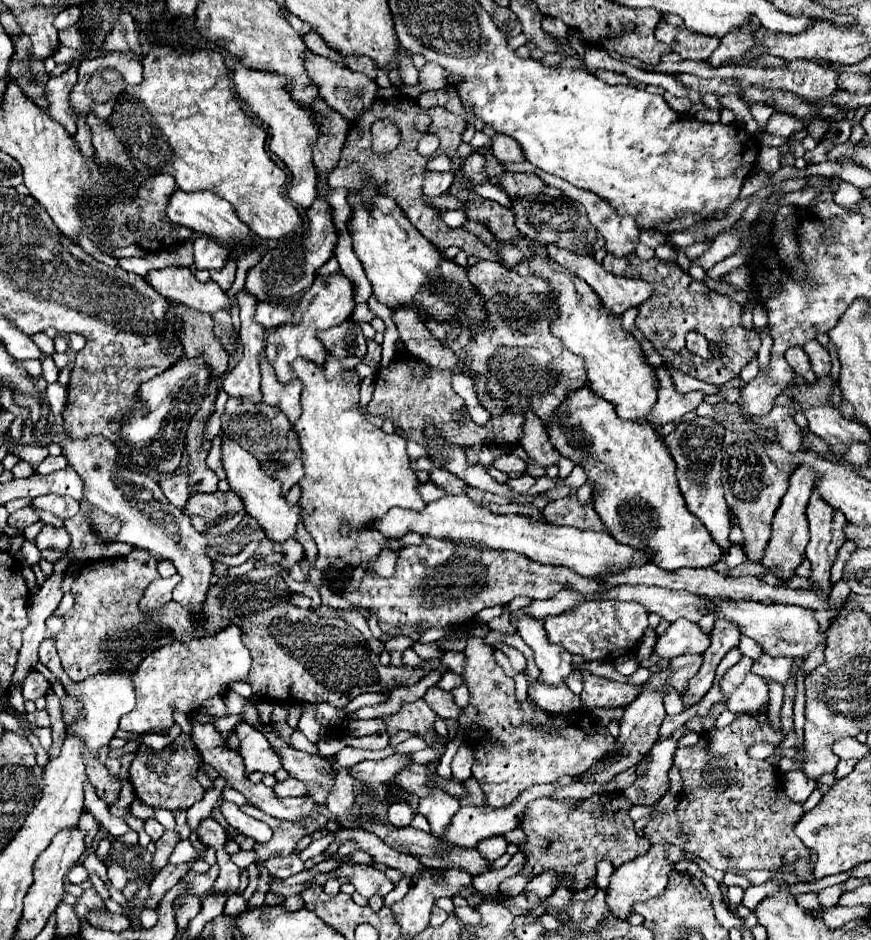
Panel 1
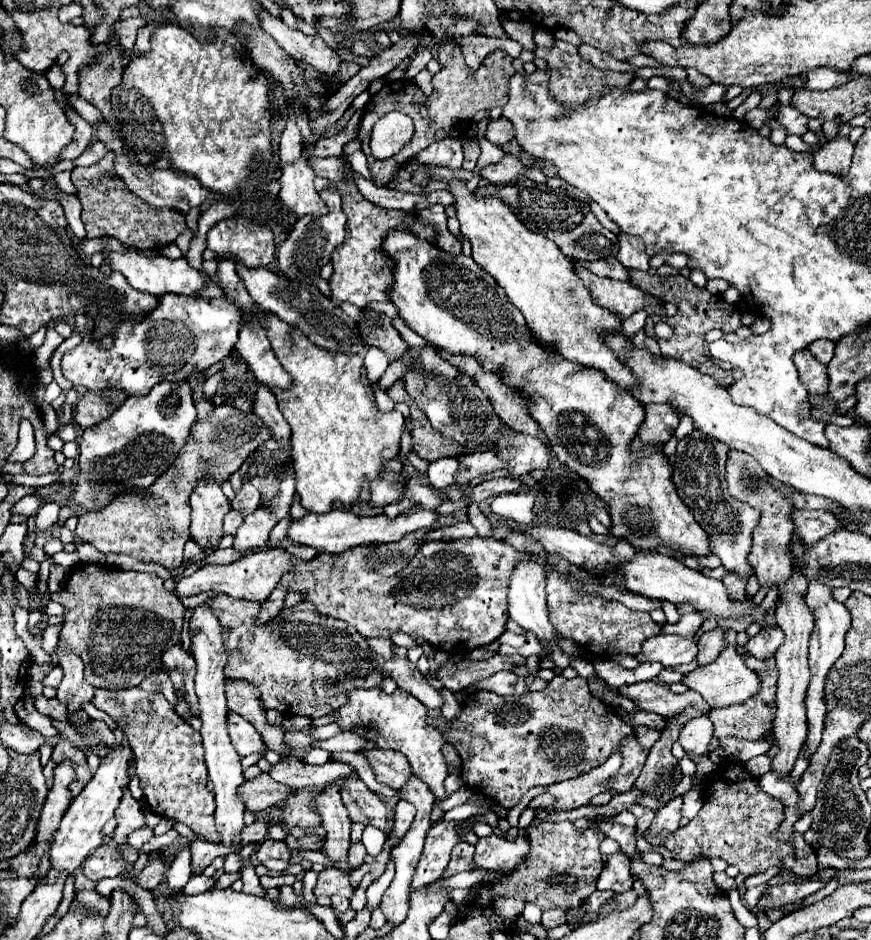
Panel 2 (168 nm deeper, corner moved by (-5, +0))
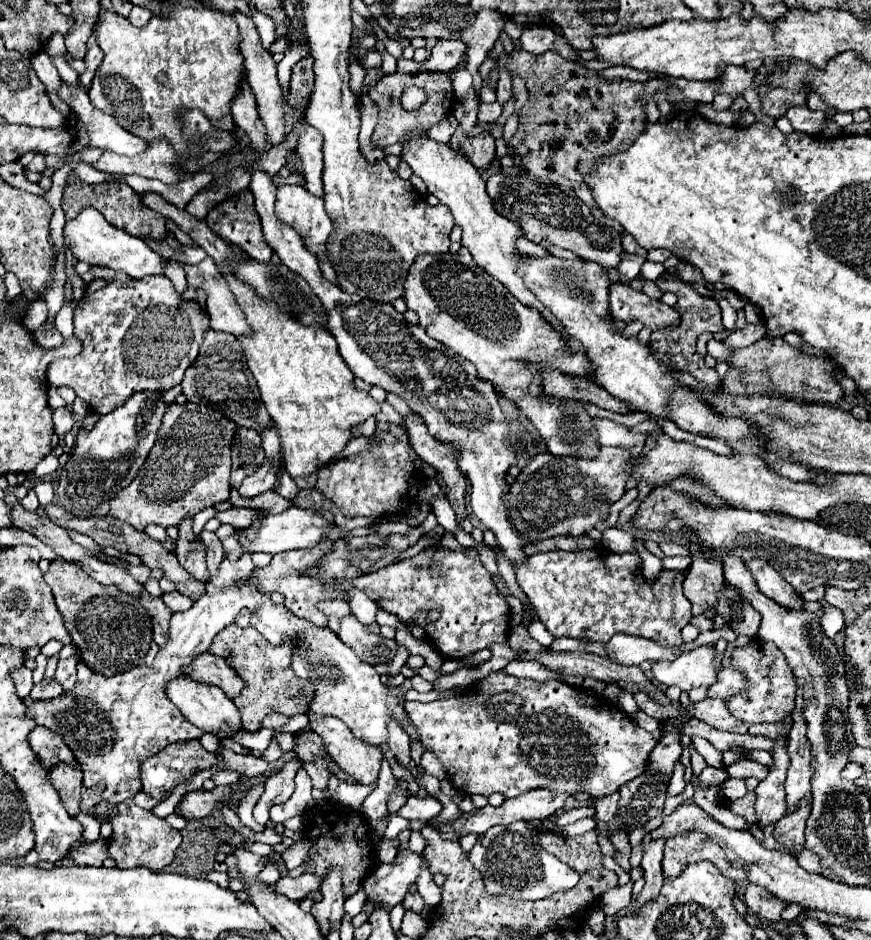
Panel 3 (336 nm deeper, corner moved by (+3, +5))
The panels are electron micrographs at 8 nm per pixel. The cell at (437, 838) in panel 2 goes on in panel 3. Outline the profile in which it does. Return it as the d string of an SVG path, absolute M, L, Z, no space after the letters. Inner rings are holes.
M400 850L392 864L380 864L366 880L366 904L370 910L376 906L388 906L388 910L400 904L408 892L408 886L416 882L422 868L422 856L408 850Z

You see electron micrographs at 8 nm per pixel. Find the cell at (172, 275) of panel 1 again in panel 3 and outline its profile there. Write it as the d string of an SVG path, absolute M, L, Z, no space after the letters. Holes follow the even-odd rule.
M84 208L76 216L76 220L66 220L64 238L68 240L76 260L88 262L90 266L108 266L112 270L124 270L132 278L164 274L164 268L166 268L166 260L160 254L156 254L152 248L148 248L140 238L130 236L128 232L108 224L106 218L94 208Z

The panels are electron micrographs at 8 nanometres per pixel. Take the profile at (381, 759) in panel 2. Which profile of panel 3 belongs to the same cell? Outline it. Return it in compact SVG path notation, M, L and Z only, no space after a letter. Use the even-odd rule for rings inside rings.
M326 716L322 720L312 720L310 728L324 740L326 752L332 760L358 782L372 784L380 772L382 750L352 736L348 726L338 718Z

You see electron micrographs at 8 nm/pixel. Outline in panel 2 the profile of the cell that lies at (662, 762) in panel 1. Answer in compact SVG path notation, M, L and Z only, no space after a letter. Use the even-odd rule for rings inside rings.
M674 797L668 803L664 803L662 807L654 809L654 821L650 825L652 831L652 845L662 845L660 843L660 833L670 833L678 829L678 821L680 821L680 809L682 809L682 797Z

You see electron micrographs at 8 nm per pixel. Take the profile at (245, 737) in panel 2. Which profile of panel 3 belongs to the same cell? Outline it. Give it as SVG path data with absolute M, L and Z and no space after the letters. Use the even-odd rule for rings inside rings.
M176 676L168 682L166 694L180 712L204 732L220 732L224 724L242 730L238 708L232 700L224 698L224 692L216 686L196 682L190 676Z

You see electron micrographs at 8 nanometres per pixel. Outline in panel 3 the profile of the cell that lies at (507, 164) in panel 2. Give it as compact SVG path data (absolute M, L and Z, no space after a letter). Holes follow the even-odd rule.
M482 132L478 136L466 138L464 146L460 146L460 148L470 158L470 162L480 170L488 168L496 156L496 152L494 152L496 148L494 148L494 140L492 140L490 132Z

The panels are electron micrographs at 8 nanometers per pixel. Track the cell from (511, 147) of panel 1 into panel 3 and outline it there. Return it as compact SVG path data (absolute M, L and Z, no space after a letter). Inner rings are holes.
M492 102L492 104L480 104L480 108L478 108L478 120L482 120L482 122L494 122L494 120L498 120L500 118L500 114L502 114L502 106L498 104L498 102Z

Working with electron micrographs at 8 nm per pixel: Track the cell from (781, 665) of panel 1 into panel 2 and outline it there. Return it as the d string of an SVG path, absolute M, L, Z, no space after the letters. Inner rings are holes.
M774 627L770 631L760 631L758 635L754 635L748 643L746 643L746 651L752 653L756 659L766 661L768 657L776 655L776 649L784 643L784 633Z

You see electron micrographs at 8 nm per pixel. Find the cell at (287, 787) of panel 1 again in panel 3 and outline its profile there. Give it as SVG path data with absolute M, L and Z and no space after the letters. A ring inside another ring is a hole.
M236 784L232 786L216 786L212 792L208 790L196 790L196 792L188 792L176 806L174 814L186 818L186 820L200 820L212 814L212 810L216 808L216 804L226 804L226 798L236 794L238 788Z

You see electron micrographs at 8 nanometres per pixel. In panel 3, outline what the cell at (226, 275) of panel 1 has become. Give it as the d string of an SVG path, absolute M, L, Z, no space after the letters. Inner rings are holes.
M206 256L196 266L184 266L188 288L200 288L206 292L206 310L210 316L210 326L234 336L252 334L248 330L244 312L236 304L234 294L230 292L224 276L218 272L216 262Z

